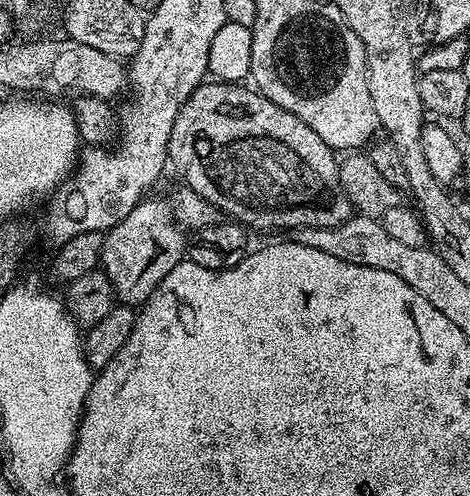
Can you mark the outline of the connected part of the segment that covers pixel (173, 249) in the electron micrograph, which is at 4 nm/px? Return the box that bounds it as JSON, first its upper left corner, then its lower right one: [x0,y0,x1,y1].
[100,196,187,308]

